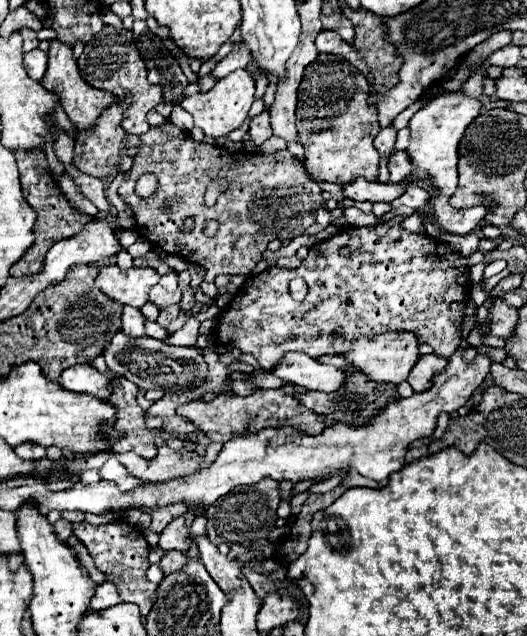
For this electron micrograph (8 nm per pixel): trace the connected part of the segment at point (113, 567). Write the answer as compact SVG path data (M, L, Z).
M117 520L113 524L101 524L101 526L91 526L89 522L79 522L73 524L73 534L87 546L89 554L95 560L95 566L107 576L107 580L119 580L115 584L125 584L131 594L121 594L123 602L133 602L139 606L143 618L149 614L149 608L155 602L155 584L151 584L145 578L145 570L149 566L147 554L149 554L149 544L139 532L137 526L127 524L125 520Z

